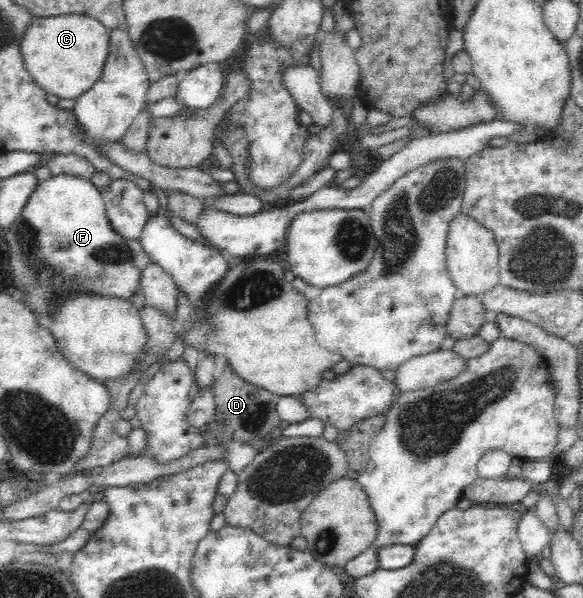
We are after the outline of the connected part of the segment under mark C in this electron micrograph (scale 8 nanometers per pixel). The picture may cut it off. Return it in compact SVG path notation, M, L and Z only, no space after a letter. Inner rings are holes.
M35 16L24 29L19 53L27 73L46 94L76 100L99 79L108 56L109 29L92 16Z

